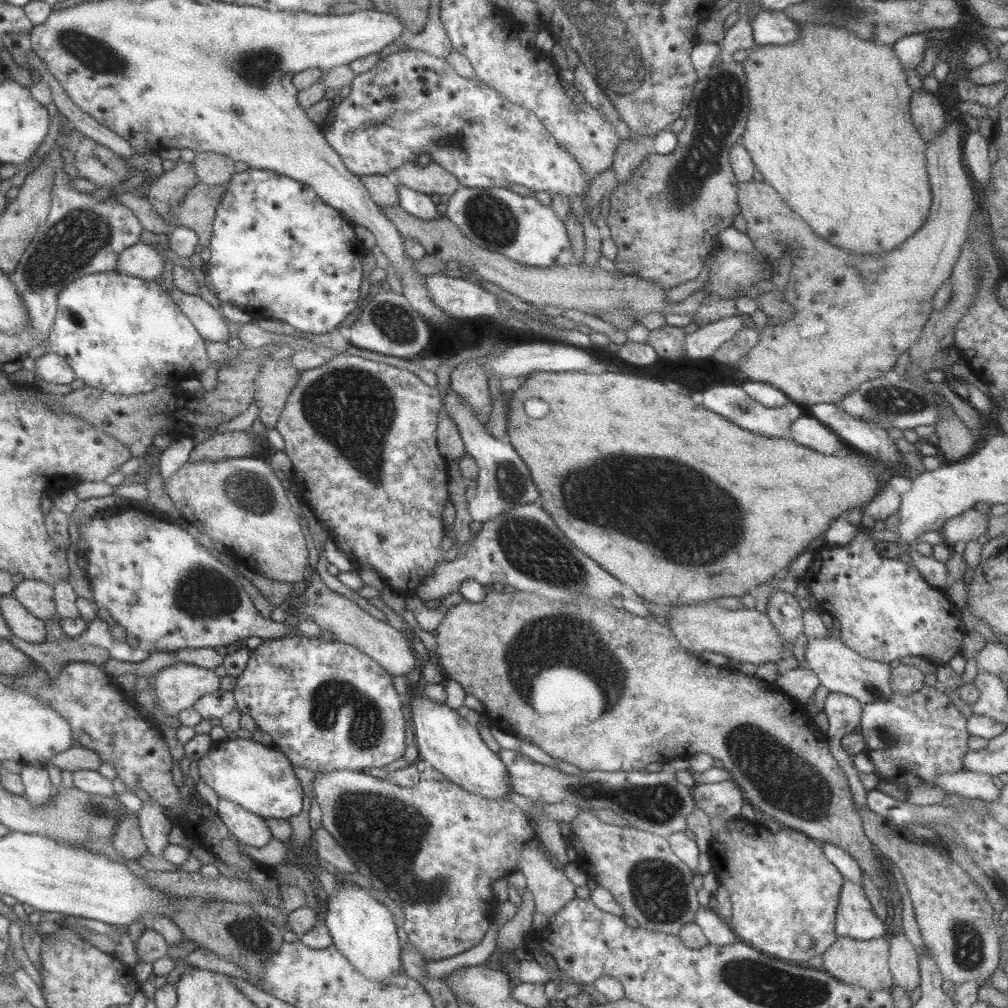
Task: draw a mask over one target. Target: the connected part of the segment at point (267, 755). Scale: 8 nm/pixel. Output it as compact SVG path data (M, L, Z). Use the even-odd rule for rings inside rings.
M252 738L215 741L197 760L199 776L219 798L229 803L263 819L288 820L306 808L306 798L289 759L273 749L276 748L263 746Z

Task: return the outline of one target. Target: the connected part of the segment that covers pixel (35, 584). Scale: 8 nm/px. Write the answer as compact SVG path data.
M23 579L16 584L11 595L31 613L42 621L54 620L56 606L54 603L54 588L40 580Z

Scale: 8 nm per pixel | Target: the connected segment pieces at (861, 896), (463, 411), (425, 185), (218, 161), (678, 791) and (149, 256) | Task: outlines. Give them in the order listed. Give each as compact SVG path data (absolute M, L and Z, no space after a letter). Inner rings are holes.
M843 878L835 910L836 936L855 940L886 937L889 929L875 916L871 907L862 886L857 886Z
M447 388L442 399L442 408L447 411L447 415L457 425L465 452L474 458L478 467L475 494L467 501L467 512L469 512L471 520L482 523L519 504L538 501L537 487L531 480L529 470L521 457L510 444L504 444L501 439L493 438L487 433L481 422L473 416L471 406L461 402L461 398L455 396L455 392L450 392L450 388Z
M416 160L407 161L397 169L393 169L389 177L410 190L429 196L431 194L438 194L439 197L442 194L452 195L461 188L458 180L450 172L433 162L419 166Z
M217 152L194 153L192 164L195 176L201 184L219 185L227 183L234 173L234 160Z
M500 749L497 753L501 764L505 765L511 790L545 805L567 802L580 810L602 809L618 815L631 828L650 832L667 838L673 832L687 830L686 817L697 807L691 789L679 784L675 771L689 768L689 759L673 757L665 761L658 772L646 769L629 772L599 770L586 771L581 775L565 774L543 764L533 762L527 754L520 751Z
M141 241L132 244L119 254L116 271L145 280L158 280L163 272L164 262L157 250Z

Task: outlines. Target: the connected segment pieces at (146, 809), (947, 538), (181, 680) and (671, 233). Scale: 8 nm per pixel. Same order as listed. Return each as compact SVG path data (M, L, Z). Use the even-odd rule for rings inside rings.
M150 798L135 814L147 852L152 855L163 854L163 848L168 843L167 834L173 825L166 814L163 814L164 809L161 804L157 803L157 800Z
M971 507L969 510L946 519L940 528L945 543L952 546L955 542L976 540L979 534L987 530L987 514L978 512Z
M175 663L161 668L154 674L155 686L150 692L157 701L157 709L167 717L176 717L181 710L192 708L205 694L219 689L220 678L211 670L189 663Z
M717 63L705 70L693 87L688 103L689 116L676 134L677 146L671 154L649 152L633 169L629 180L617 184L609 193L610 209L605 217L617 255L615 269L625 275L657 282L661 288L670 288L693 280L701 273L711 253L718 248L721 230L732 226L733 218L740 214L737 203L736 180L728 159L729 146L739 142L745 130L749 97L745 86L742 63Z

